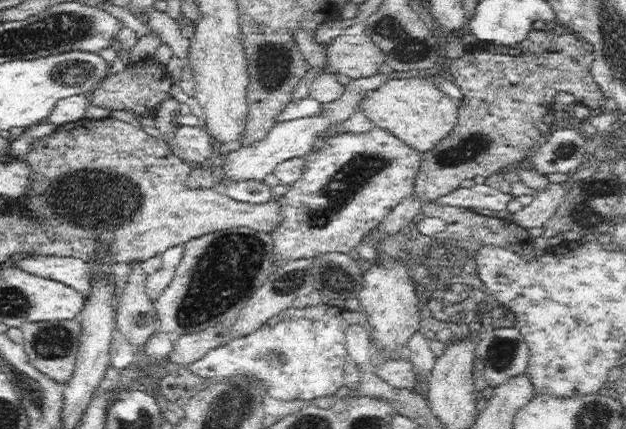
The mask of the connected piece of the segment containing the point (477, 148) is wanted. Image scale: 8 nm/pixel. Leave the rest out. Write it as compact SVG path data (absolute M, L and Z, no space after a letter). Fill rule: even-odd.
M553 27L544 30L532 29L524 41L520 41L520 43L513 46L513 48L520 51L519 55L509 55L506 53L500 53L500 51L496 51L495 48L486 48L489 44L491 44L492 47L496 47L497 43L494 42L484 42L482 43L482 47L480 47L480 43L481 42L478 41L478 45L474 45L470 53L466 53L466 55L462 55L462 57L459 58L454 58L452 65L450 65L451 74L455 79L454 83L458 88L460 88L460 91L463 94L463 100L457 103L458 121L456 127L454 127L454 129L452 129L444 139L441 139L441 141L438 142L430 151L421 154L422 161L420 161L420 169L418 169L416 179L413 183L415 191L413 195L418 199L423 199L423 201L432 202L434 199L438 199L438 197L448 195L448 193L454 191L456 188L460 188L460 183L462 183L464 179L472 179L473 177L476 177L476 175L482 175L482 177L486 178L487 176L501 173L501 170L504 169L504 167L509 168L511 165L516 165L516 163L525 161L527 156L530 154L528 149L530 149L530 147L538 146L537 141L540 139L542 133L534 126L534 124L541 120L547 120L551 116L551 106L554 103L556 93L560 91L568 91L574 93L576 101L580 101L580 104L586 105L590 109L602 108L605 95L602 93L600 86L593 80L593 77L588 75L588 69L584 71L584 65L582 65L582 69L580 69L580 65L578 65L578 69L574 69L574 71L572 71L572 67L566 67L568 63L572 63L572 59L574 59L574 61L578 59L578 63L580 63L582 57L580 57L580 55L574 55L574 49L572 49L572 53L570 53L570 43L568 43L568 41L562 41L562 43L560 43L560 37L554 34Z

